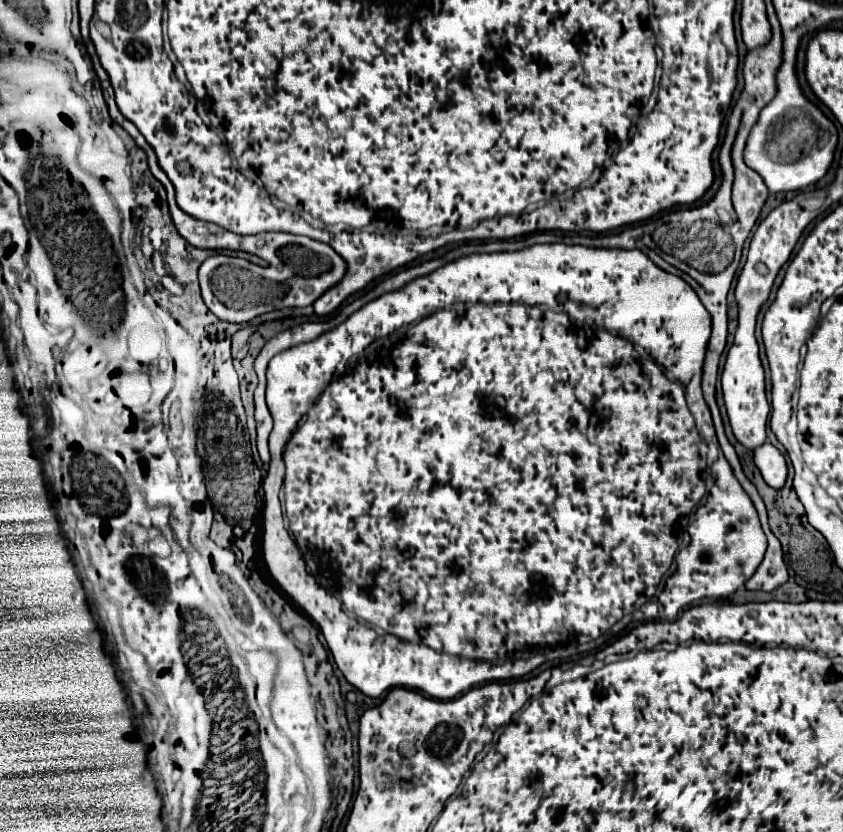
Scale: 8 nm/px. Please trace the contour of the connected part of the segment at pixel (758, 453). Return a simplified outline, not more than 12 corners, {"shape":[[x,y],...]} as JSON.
{"shape":[[773,444],[755,450],[755,464],[767,486],[781,490],[785,458]]}

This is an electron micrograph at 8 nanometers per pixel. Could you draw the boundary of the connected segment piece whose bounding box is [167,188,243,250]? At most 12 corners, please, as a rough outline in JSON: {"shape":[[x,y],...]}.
{"shape":[[167,190],[179,234],[197,248],[243,250],[243,236],[191,218]]}

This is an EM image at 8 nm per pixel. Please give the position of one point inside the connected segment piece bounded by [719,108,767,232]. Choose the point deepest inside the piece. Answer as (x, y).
(749, 193)

